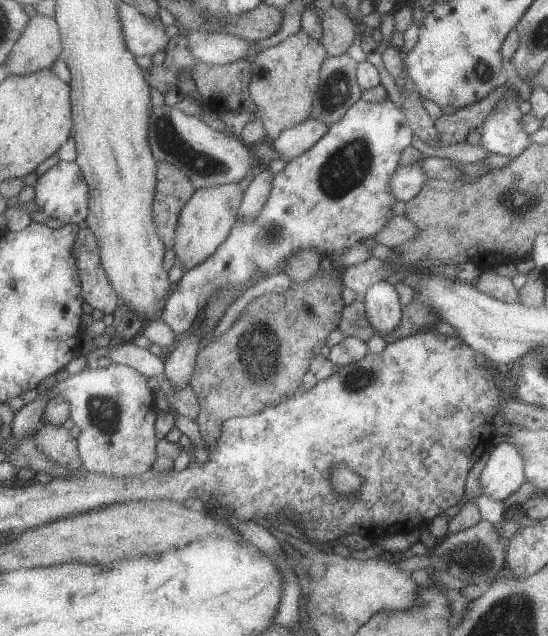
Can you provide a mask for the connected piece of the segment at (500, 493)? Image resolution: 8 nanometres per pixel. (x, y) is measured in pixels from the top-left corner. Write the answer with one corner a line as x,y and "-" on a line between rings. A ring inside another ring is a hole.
511,442
490,446
485,458
480,474
482,494
502,501
526,481
523,458

